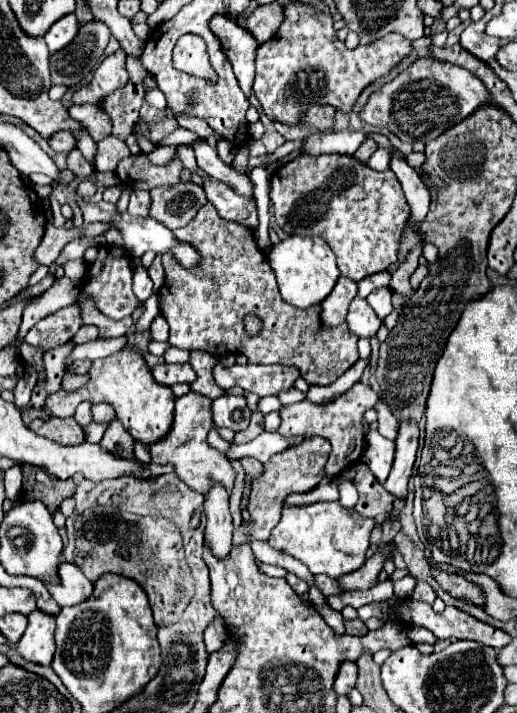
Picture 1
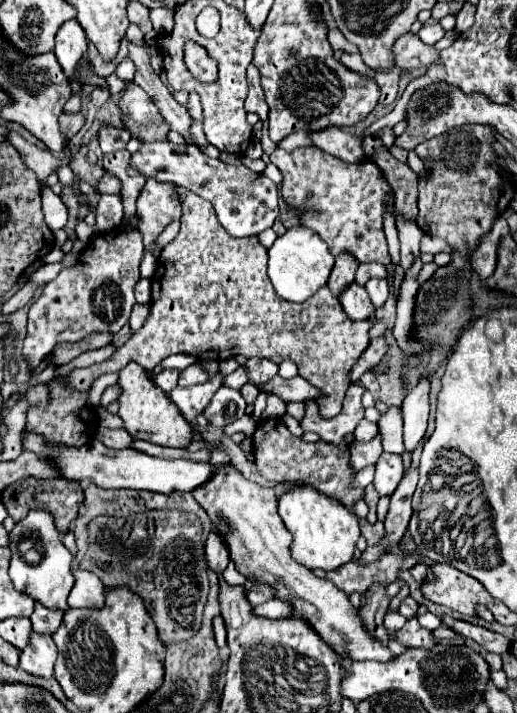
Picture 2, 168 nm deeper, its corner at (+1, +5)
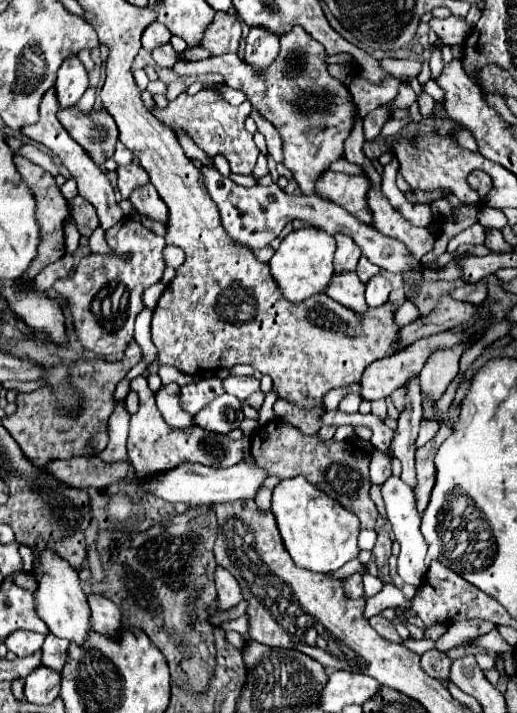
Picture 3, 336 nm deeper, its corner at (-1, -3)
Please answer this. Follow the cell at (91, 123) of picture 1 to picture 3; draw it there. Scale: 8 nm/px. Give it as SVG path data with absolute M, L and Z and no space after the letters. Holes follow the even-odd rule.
M119 143L119 145L115 147L113 159L117 161L117 165L129 165L129 163L133 161L133 153L131 153L127 147L123 147L123 143Z

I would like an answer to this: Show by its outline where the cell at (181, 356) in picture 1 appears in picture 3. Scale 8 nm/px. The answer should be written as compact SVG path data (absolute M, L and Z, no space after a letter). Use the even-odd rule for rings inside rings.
M131 341L131 345L127 345L125 349L125 355L121 361L107 361L107 359L87 359L87 361L77 361L69 371L73 371L71 375L71 385L73 389L81 395L81 407L77 409L77 415L69 415L65 413L65 409L61 407L59 399L55 397L55 391L51 387L41 387L33 393L19 393L17 397L17 411L9 417L5 417L1 423L5 425L5 429L11 433L11 437L19 443L21 451L25 453L25 457L29 461L33 461L33 465L47 465L49 461L53 459L69 459L69 457L79 457L79 455L85 455L89 457L91 455L91 439L93 435L101 433L101 431L107 431L107 421L115 409L115 401L113 401L113 391L115 391L115 385L125 377L125 373L137 365L141 361L143 353L141 353L141 347Z

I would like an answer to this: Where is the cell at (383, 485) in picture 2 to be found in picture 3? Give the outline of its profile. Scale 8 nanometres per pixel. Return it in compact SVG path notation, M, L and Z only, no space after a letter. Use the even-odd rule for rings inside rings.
M391 475L383 485L381 485L381 493L383 493L383 501L385 501L385 509L387 509L387 519L393 527L393 535L395 539L399 541L401 545L401 553L397 557L397 573L399 577L409 583L409 585L415 585L419 587L423 581L425 581L425 573L427 573L427 567L425 567L425 553L427 553L427 543L419 531L419 523L421 523L421 517L419 513L415 511L415 497L413 497L413 489L401 479L401 477L395 477Z

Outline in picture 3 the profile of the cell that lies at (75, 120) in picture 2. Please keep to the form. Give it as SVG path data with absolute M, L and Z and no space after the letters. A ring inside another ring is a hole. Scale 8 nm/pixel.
M71 107L61 109L57 117L67 133L89 153L97 165L103 165L105 159L113 155L119 131L113 117L105 109L83 113L77 107Z

